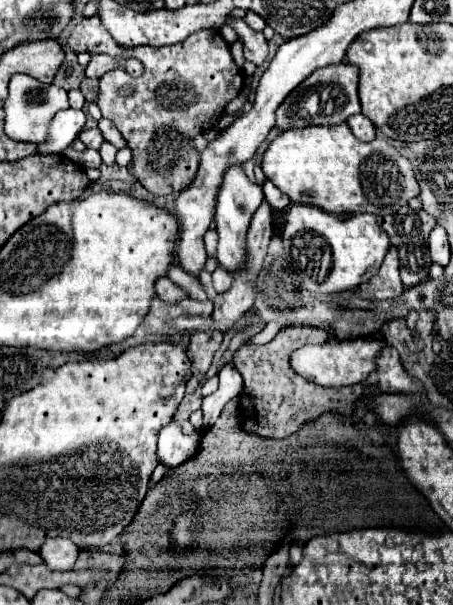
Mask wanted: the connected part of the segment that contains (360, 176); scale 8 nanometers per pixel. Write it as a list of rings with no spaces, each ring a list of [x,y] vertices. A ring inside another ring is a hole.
[[[346,122],[336,126],[308,126],[302,130],[286,130],[278,134],[262,158],[262,172],[266,178],[280,188],[294,204],[310,204],[318,206],[326,212],[340,214],[358,214],[358,212],[372,212],[376,216],[392,214],[394,210],[408,204],[410,198],[418,196],[418,182],[414,178],[414,170],[394,146],[386,140],[376,138],[372,142],[358,140]]]

